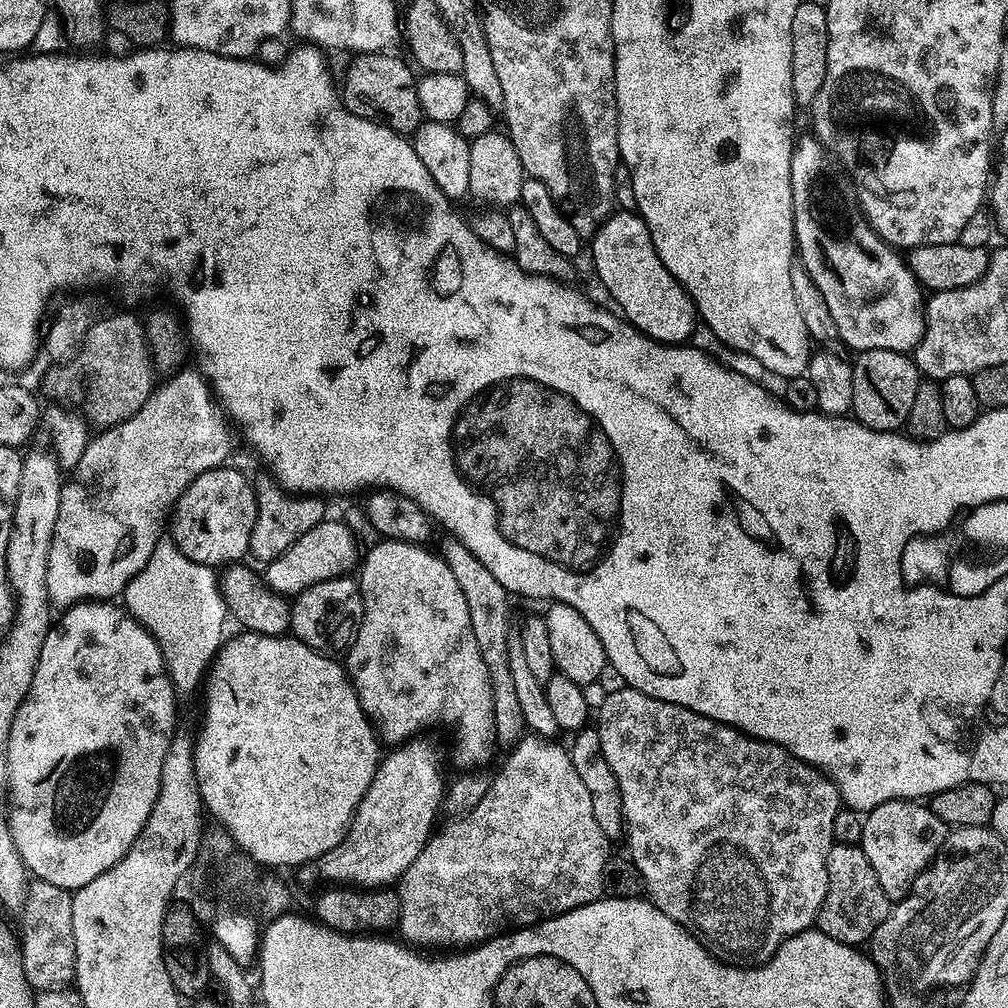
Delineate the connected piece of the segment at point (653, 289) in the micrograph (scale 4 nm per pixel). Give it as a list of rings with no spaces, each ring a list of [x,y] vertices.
[[[632,210],[613,211],[592,237],[590,247],[596,276],[608,291],[609,298],[617,304],[619,315],[642,334],[659,340],[661,344],[683,345],[691,341],[688,339],[696,324],[698,328],[696,301],[672,277],[670,270],[662,266],[662,258],[658,258],[658,250],[654,250],[654,242],[650,238],[650,230],[640,215]]]

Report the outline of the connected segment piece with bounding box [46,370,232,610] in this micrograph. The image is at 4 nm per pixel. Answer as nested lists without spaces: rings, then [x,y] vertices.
[[[181,370],[175,376],[167,377],[167,380],[163,383],[165,385],[153,390],[148,401],[142,406],[142,410],[138,410],[138,414],[134,414],[126,422],[97,431],[89,439],[78,466],[71,469],[72,480],[65,479],[63,481],[60,501],[58,502],[58,522],[54,522],[54,538],[50,542],[50,562],[46,566],[48,599],[52,601],[57,609],[67,610],[73,604],[108,602],[119,597],[126,585],[143,570],[146,562],[150,562],[150,554],[154,554],[154,546],[162,539],[160,527],[163,524],[165,527],[169,523],[172,507],[178,502],[178,498],[184,493],[186,486],[190,486],[190,482],[194,482],[194,478],[198,478],[198,474],[206,474],[206,470],[221,467],[227,461],[224,459],[231,454],[232,436],[228,433],[228,428],[230,429],[229,421],[222,415],[221,409],[208,387],[208,381],[200,375],[199,371],[188,371]]]

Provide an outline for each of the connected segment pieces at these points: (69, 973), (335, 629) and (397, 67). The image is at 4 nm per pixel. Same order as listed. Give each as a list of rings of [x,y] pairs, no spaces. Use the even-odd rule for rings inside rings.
[[[29,879],[23,907],[19,909],[18,915],[20,915],[18,939],[22,954],[22,970],[26,970],[28,985],[34,990],[67,985],[76,971],[72,892],[62,886],[54,886],[54,882]]]
[[[343,576],[316,583],[293,599],[290,630],[297,640],[325,654],[336,654],[336,651],[342,652],[349,647],[364,612],[359,585],[350,579]]]
[[[391,51],[361,52],[353,55],[348,69],[344,72],[342,103],[347,112],[358,118],[378,122],[401,134],[411,134],[422,122],[420,103],[416,94],[417,77],[412,76],[413,65],[407,59],[399,60],[394,55],[396,54]]]

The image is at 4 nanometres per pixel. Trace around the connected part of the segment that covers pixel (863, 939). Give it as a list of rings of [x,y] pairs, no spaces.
[[[833,843],[830,854],[826,858],[826,874],[828,875],[826,898],[822,898],[815,927],[822,934],[843,944],[867,945],[871,941],[874,930],[882,926],[890,911],[888,895],[878,882],[878,874],[874,874],[874,866],[870,866],[870,858],[866,858],[859,843]]]

